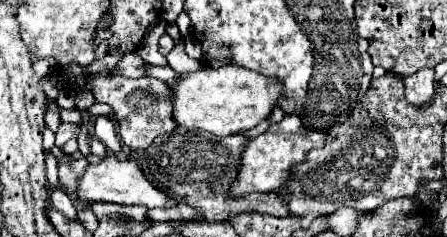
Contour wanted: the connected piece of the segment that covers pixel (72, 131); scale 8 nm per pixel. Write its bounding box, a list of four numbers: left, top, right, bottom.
[55,122,77,148]

